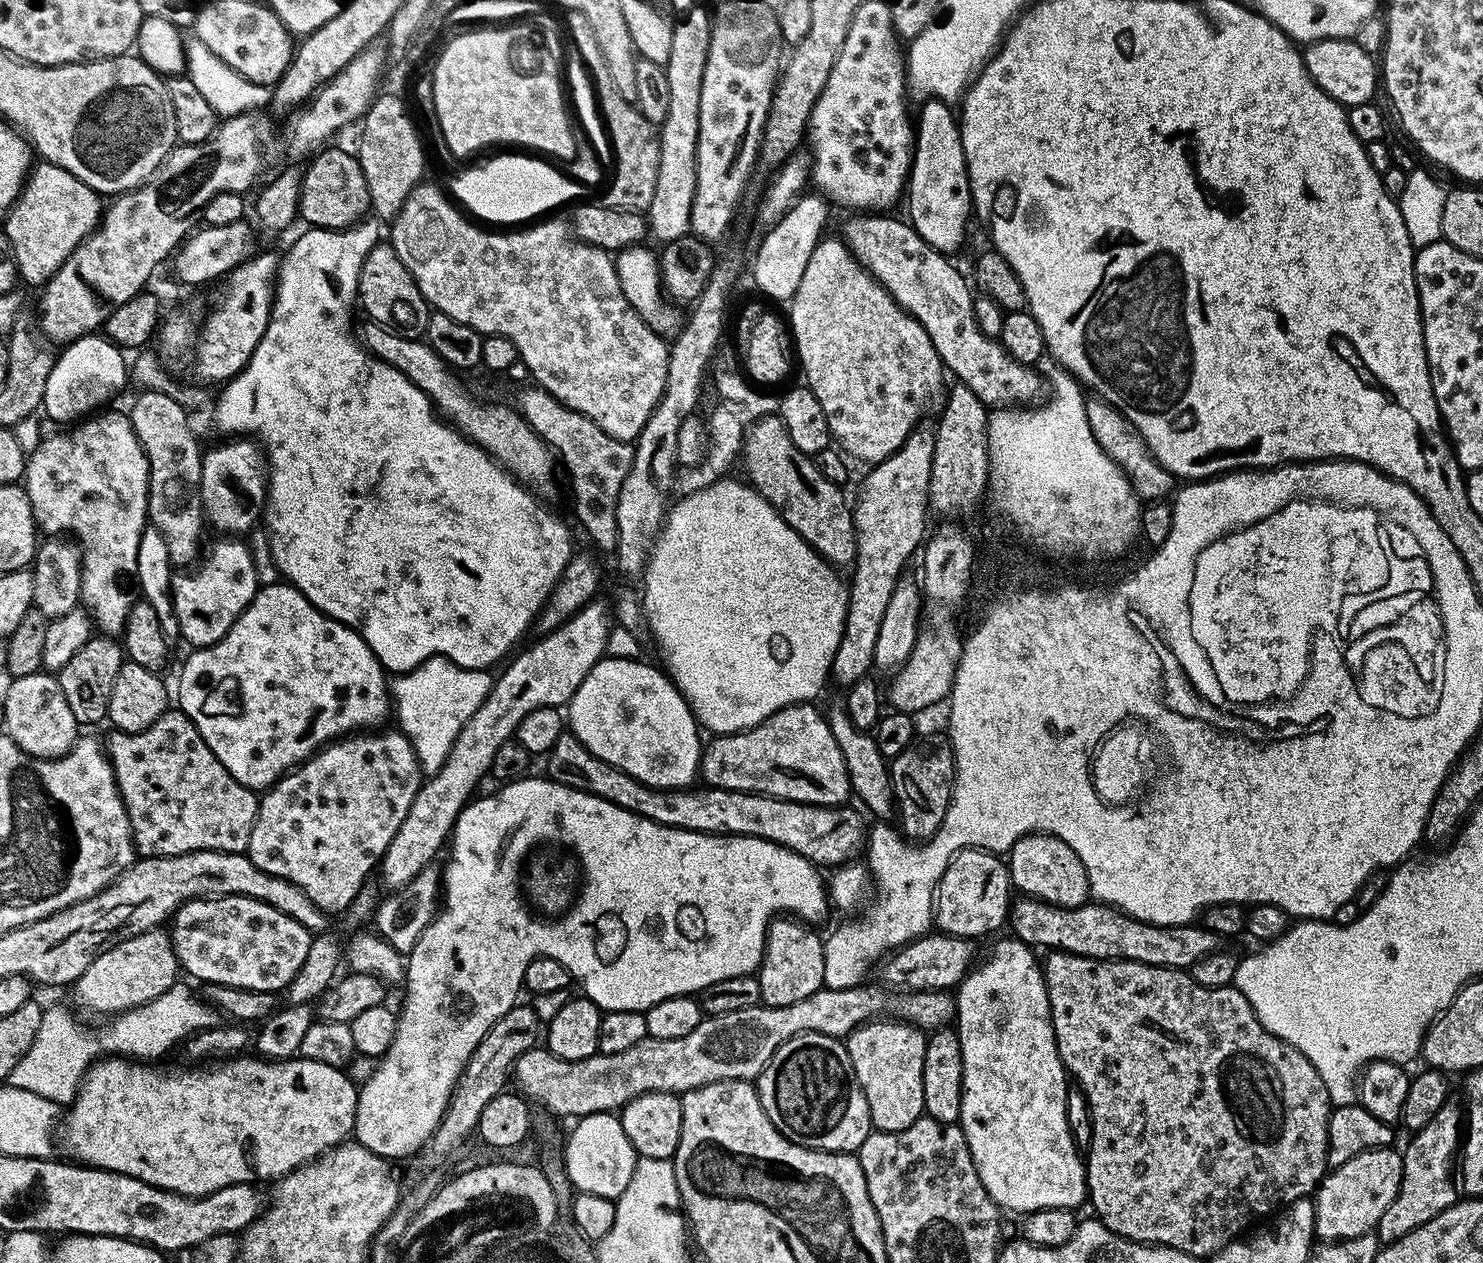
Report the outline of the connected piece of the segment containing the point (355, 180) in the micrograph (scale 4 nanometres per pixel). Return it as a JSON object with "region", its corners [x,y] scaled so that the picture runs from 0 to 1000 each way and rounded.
{"region":[[[219,116],[207,129],[204,144],[202,150],[202,172],[205,173],[207,178],[213,181],[229,183],[231,181],[237,181],[242,177],[249,167],[249,148],[247,147],[247,141],[244,137],[243,130],[241,123],[237,123],[229,117]]]}

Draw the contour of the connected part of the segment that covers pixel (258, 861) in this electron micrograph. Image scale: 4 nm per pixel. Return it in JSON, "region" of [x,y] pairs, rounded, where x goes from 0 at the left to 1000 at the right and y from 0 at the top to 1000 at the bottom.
{"region":[[[248,578],[245,581],[235,581],[219,589],[215,595],[207,599],[202,606],[197,608],[175,631],[175,641],[173,645],[171,657],[169,660],[166,677],[170,680],[171,686],[174,686],[174,689],[179,689],[179,692],[193,695],[198,702],[201,702],[219,724],[225,724],[224,722],[229,724],[235,720],[239,709],[244,705],[247,698],[250,694],[248,693],[250,690],[252,693],[254,690],[256,683],[259,679],[259,674],[263,670],[263,667],[266,667],[266,660],[268,660],[268,654],[271,654],[271,651],[274,651],[274,644],[276,644],[276,635],[279,635],[282,625],[285,623],[285,609],[279,597],[279,591],[276,587],[275,584],[269,578],[259,579]]]}

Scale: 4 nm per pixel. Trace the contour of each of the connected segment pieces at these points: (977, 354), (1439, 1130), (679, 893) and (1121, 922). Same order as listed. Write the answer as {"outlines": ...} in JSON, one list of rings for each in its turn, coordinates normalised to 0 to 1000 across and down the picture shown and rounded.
{"outlines":[[[[575,169],[572,175],[569,177],[569,184],[568,184],[568,189],[572,195],[572,200],[575,200],[575,204],[578,206],[583,214],[588,218],[591,222],[593,224],[595,227],[604,237],[604,240],[615,251],[617,256],[621,257],[621,258],[624,261],[624,264],[627,268],[627,271],[630,274],[630,277],[634,282],[634,287],[637,292],[639,291],[641,294],[645,297],[644,300],[647,303],[651,305],[654,309],[657,309],[657,312],[659,312],[659,315],[665,321],[670,321],[669,320],[688,320],[685,321],[693,321],[695,317],[699,317],[701,314],[701,298],[698,294],[698,291],[694,290],[693,288],[687,288],[685,284],[678,278],[678,276],[674,273],[674,268],[670,268],[667,264],[662,262],[659,255],[658,254],[657,249],[657,231],[653,229],[653,225],[650,222],[650,219],[641,209],[640,203],[633,199],[631,196],[628,196],[623,189],[619,186],[616,181],[615,181],[614,177],[612,173],[608,173],[608,174],[604,174],[603,172],[599,171],[601,169]]],[[[974,874],[972,879],[970,879],[970,882],[967,882],[967,885],[964,885],[959,895],[954,896],[949,910],[946,910],[947,932],[944,937],[944,945],[931,965],[929,979],[931,983],[948,980],[983,952],[983,937],[979,935],[979,924],[981,922],[982,924],[983,913],[986,909],[986,880],[980,874]]],[[[372,616],[359,617],[346,618],[341,620],[338,623],[340,625],[332,630],[319,633],[310,642],[305,656],[301,672],[302,685],[298,687],[298,718],[286,734],[277,754],[274,755],[275,789],[272,792],[272,799],[268,801],[266,825],[256,840],[252,852],[242,859],[240,869],[239,905],[247,907],[247,911],[260,919],[272,918],[291,903],[316,838],[333,811],[349,795],[348,788],[352,785],[355,765],[357,765],[359,760],[376,760],[382,765],[386,777],[389,780],[391,778],[394,785],[392,786],[407,801],[428,800],[435,802],[444,793],[449,793],[449,790],[472,787],[488,775],[508,772],[515,758],[515,740],[518,739],[518,733],[527,724],[533,724],[540,730],[550,730],[548,728],[553,728],[560,722],[556,694],[550,691],[552,690],[551,685],[542,678],[535,676],[532,671],[508,662],[479,662],[478,659],[452,656],[425,641],[419,641],[419,638],[414,638],[414,635],[409,635],[401,629],[379,622]]],[[[683,712],[681,716],[682,740],[699,751],[721,754],[738,760],[761,760],[779,766],[801,768],[805,762],[812,760],[824,751],[823,741],[811,733],[782,735],[780,732],[771,732],[741,714],[734,714],[726,719],[712,719],[702,713],[687,712]]]]}

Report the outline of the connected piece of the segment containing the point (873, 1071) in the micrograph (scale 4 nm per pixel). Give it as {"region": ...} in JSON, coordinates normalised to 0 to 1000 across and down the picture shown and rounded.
{"region":[[[594,806],[575,816],[570,826],[577,856],[584,866],[590,895],[611,895],[611,892],[623,884],[622,844],[624,841],[626,825],[621,815],[604,806]]]}

